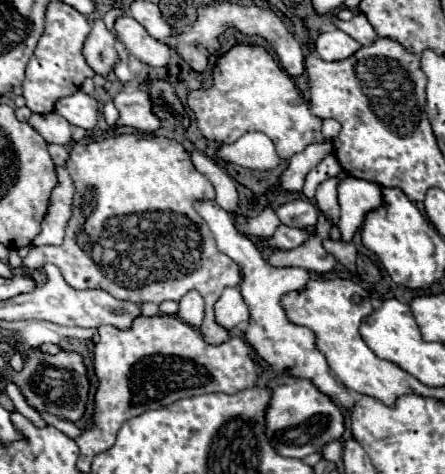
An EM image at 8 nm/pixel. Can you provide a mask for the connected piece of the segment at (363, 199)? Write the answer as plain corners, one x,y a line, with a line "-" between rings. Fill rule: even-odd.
346,176
338,182
338,202
340,202
338,228
342,232
342,240
350,242
354,232
360,228
364,214
382,204
380,186
368,180

